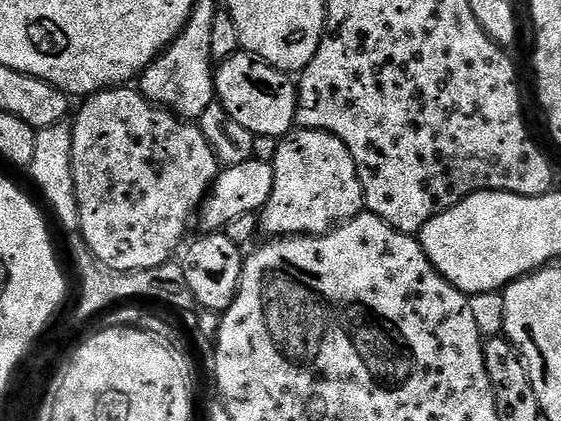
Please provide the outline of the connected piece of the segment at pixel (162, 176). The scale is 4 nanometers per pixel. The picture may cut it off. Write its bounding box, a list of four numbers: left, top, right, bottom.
[72,87,220,273]

